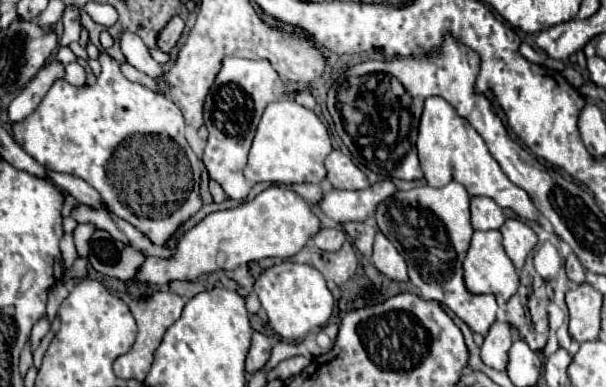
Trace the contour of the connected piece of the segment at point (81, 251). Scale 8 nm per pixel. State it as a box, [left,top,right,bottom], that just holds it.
[73,224,95,256]

